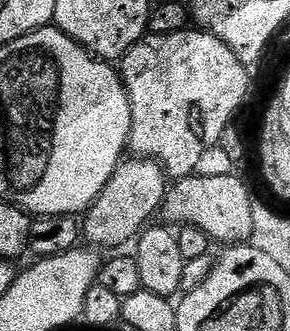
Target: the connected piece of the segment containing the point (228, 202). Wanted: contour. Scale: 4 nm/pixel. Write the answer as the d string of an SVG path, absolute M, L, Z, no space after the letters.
M191 174L185 179L176 180L166 190L163 215L173 225L198 227L207 233L210 240L217 239L221 245L241 245L252 237L252 209L254 200L249 200L245 183L236 174L219 177L201 177Z

